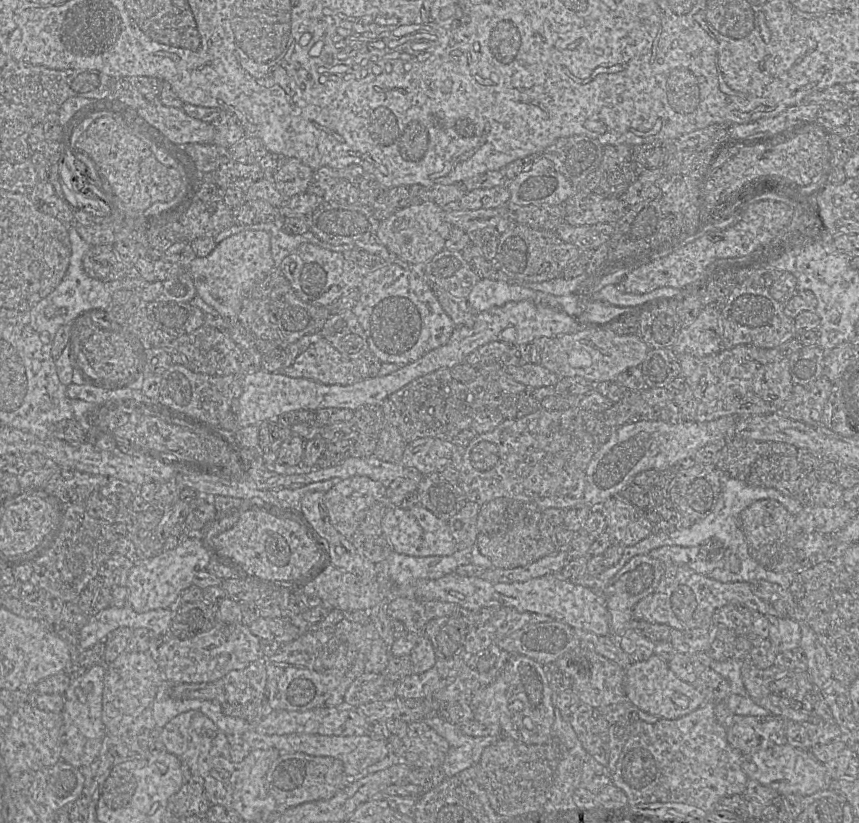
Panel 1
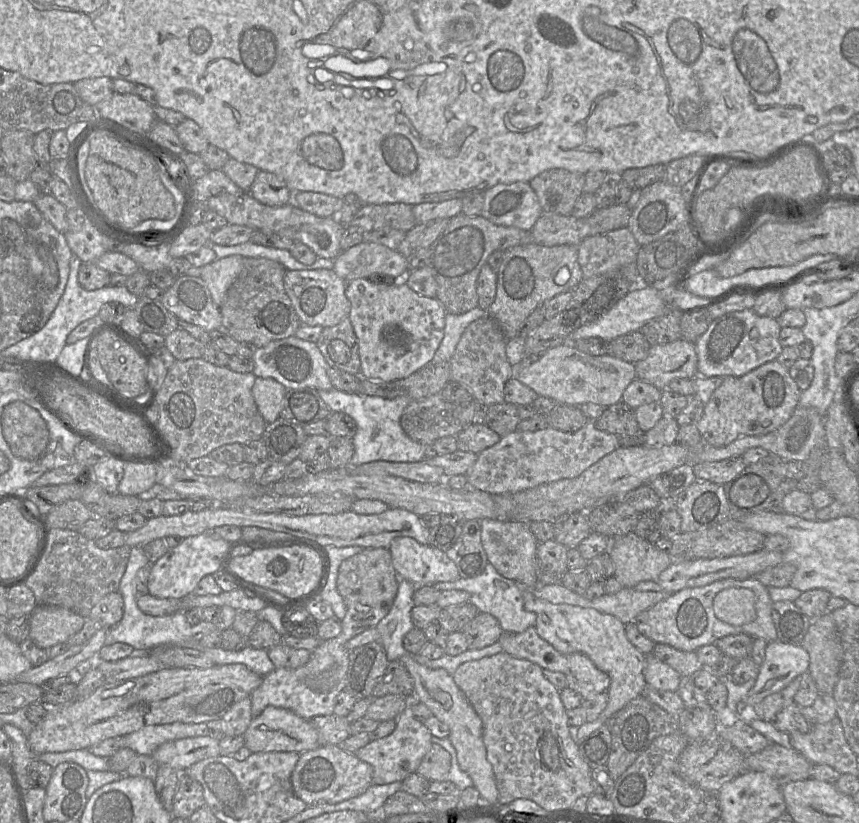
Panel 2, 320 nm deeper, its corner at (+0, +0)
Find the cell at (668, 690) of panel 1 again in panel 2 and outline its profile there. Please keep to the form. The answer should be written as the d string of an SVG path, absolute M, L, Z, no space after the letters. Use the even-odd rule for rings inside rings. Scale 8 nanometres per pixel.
M769 642L753 688L738 702L738 716L747 705L755 705L765 697L785 688L793 679L808 672L809 654L802 645Z

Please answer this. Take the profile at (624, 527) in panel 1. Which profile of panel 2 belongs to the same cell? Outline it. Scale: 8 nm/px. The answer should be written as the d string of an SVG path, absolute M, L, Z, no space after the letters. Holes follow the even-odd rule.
M633 532L610 539L609 555L614 563L614 576L622 587L633 587L642 581L657 581L659 575L671 564L668 552L658 549Z

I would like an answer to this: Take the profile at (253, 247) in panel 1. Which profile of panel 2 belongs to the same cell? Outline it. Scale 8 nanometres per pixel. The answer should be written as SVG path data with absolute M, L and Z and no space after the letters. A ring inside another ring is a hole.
M230 255L216 259L201 268L200 277L206 283L212 300L219 309L226 292L243 269L244 258L252 257Z

